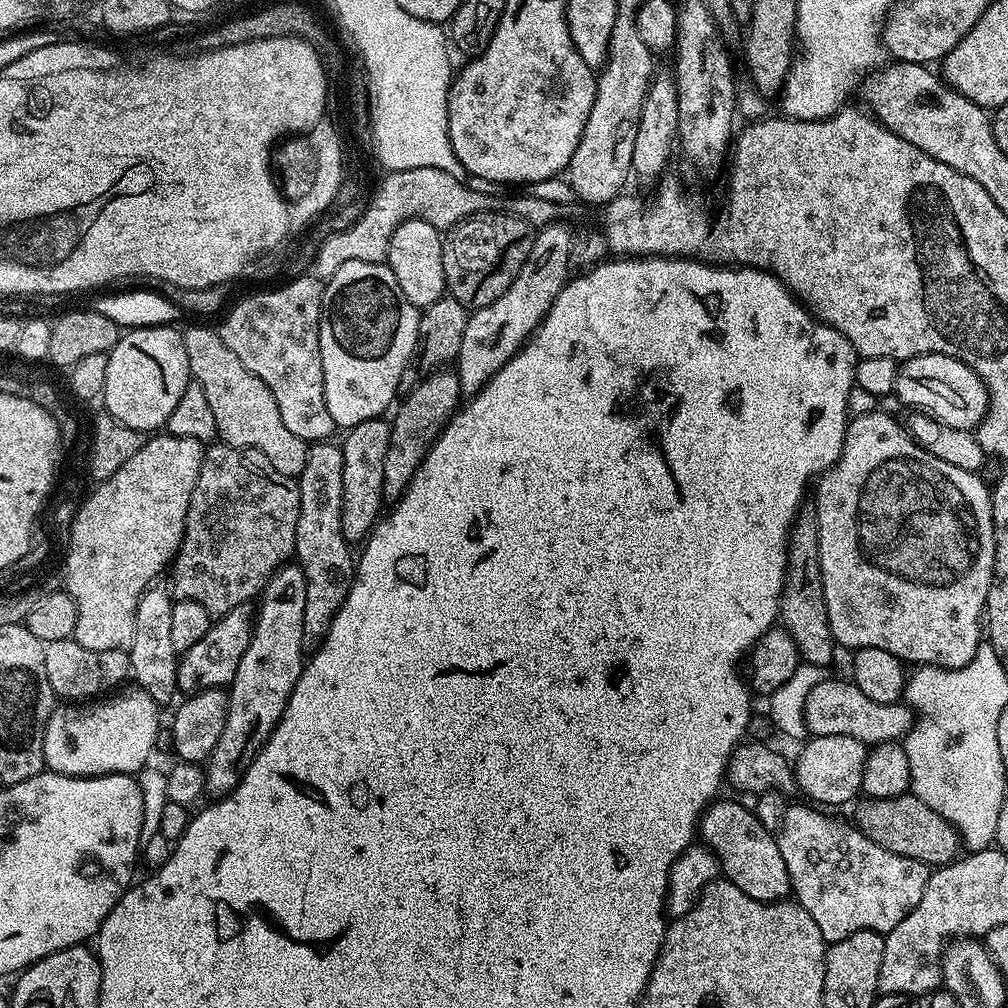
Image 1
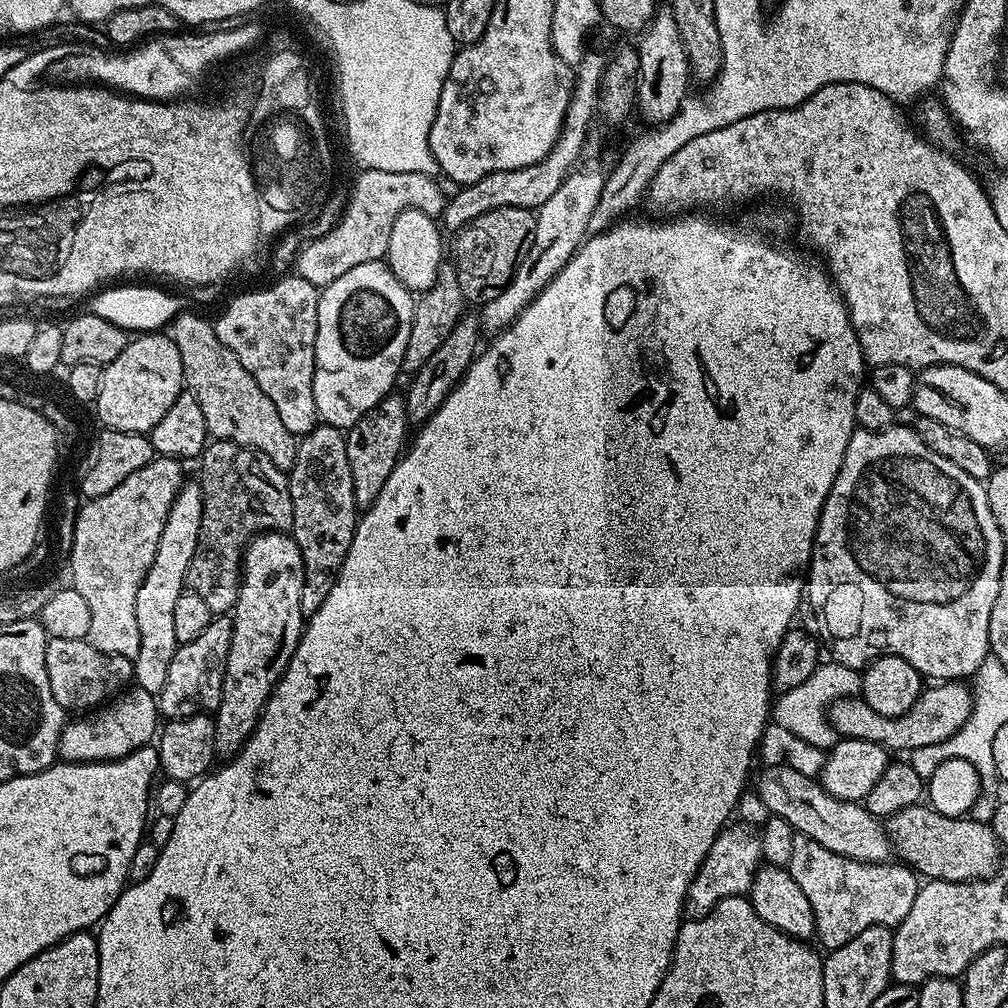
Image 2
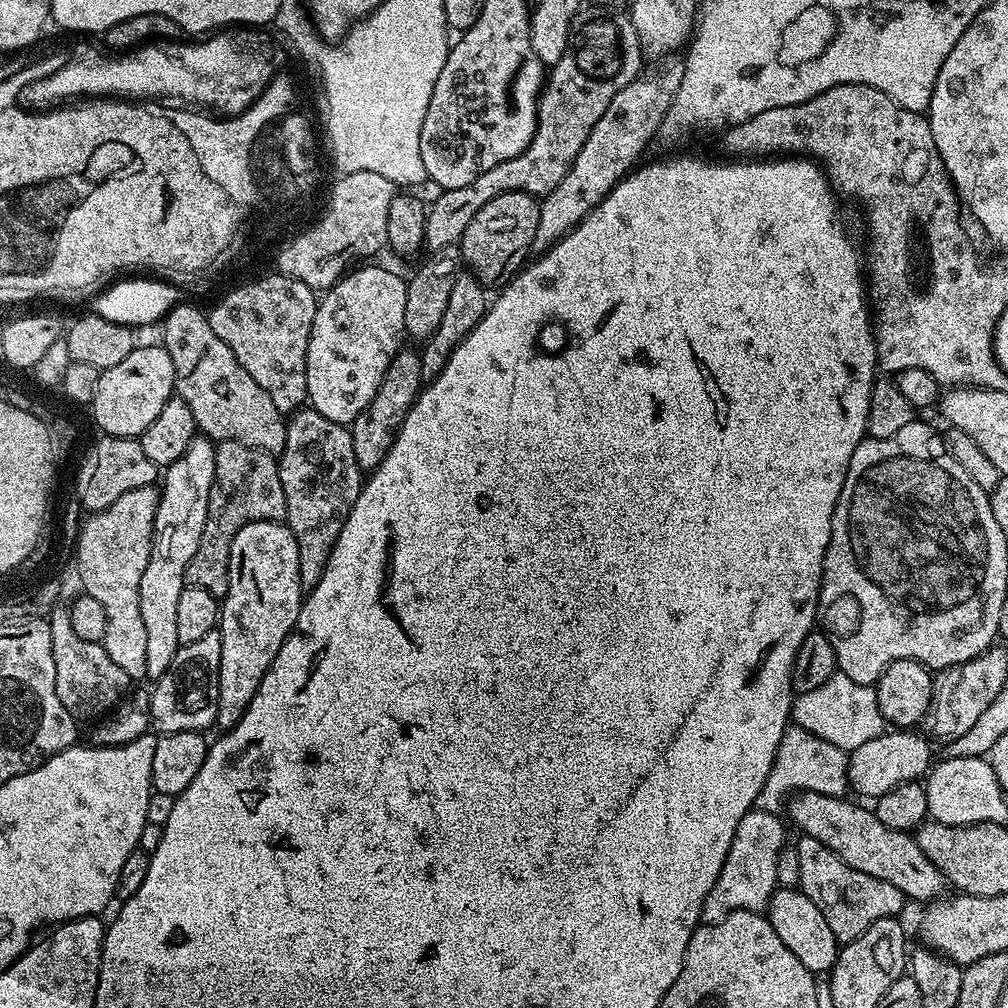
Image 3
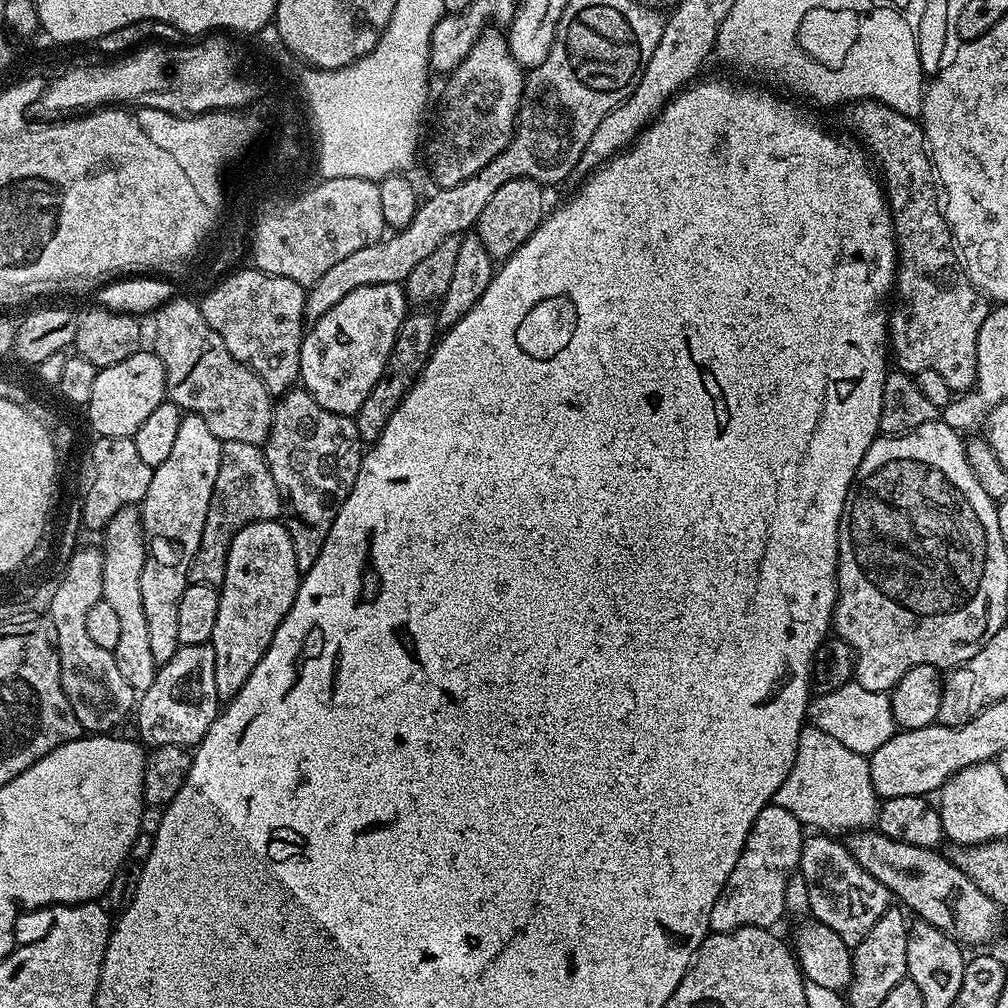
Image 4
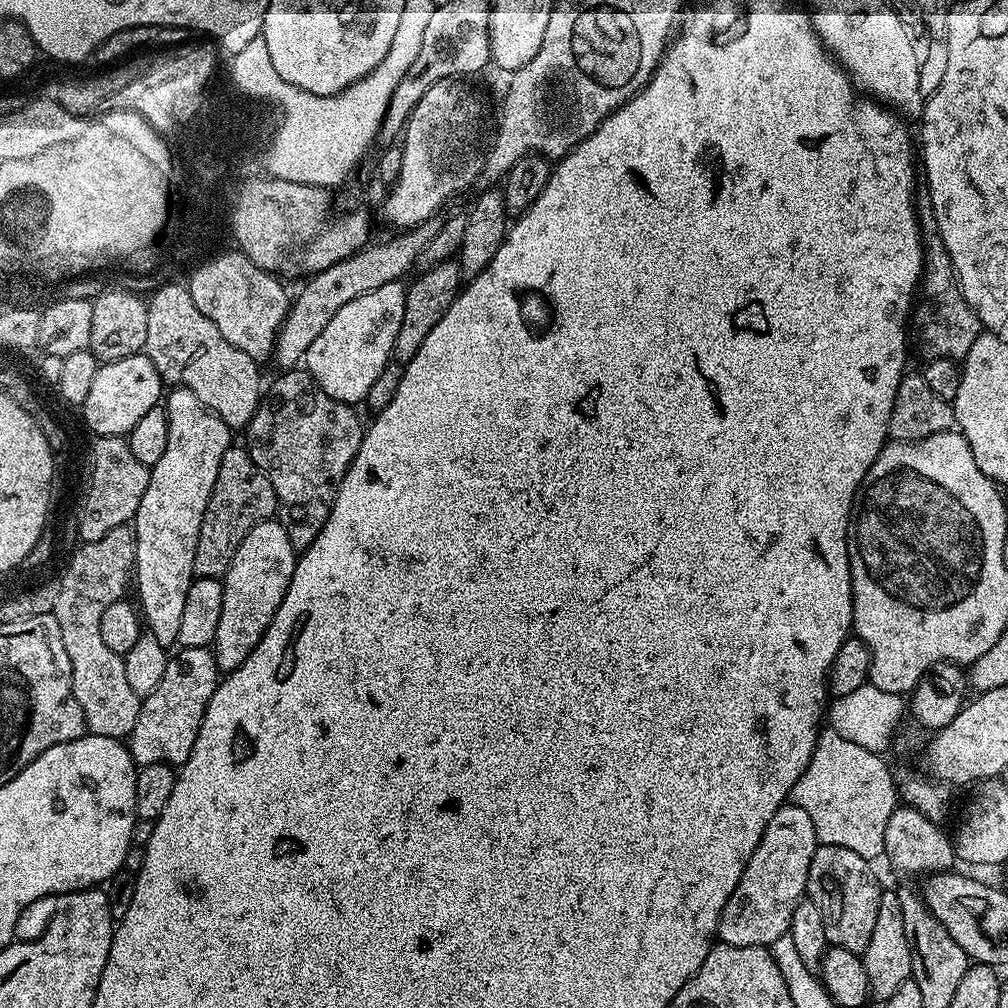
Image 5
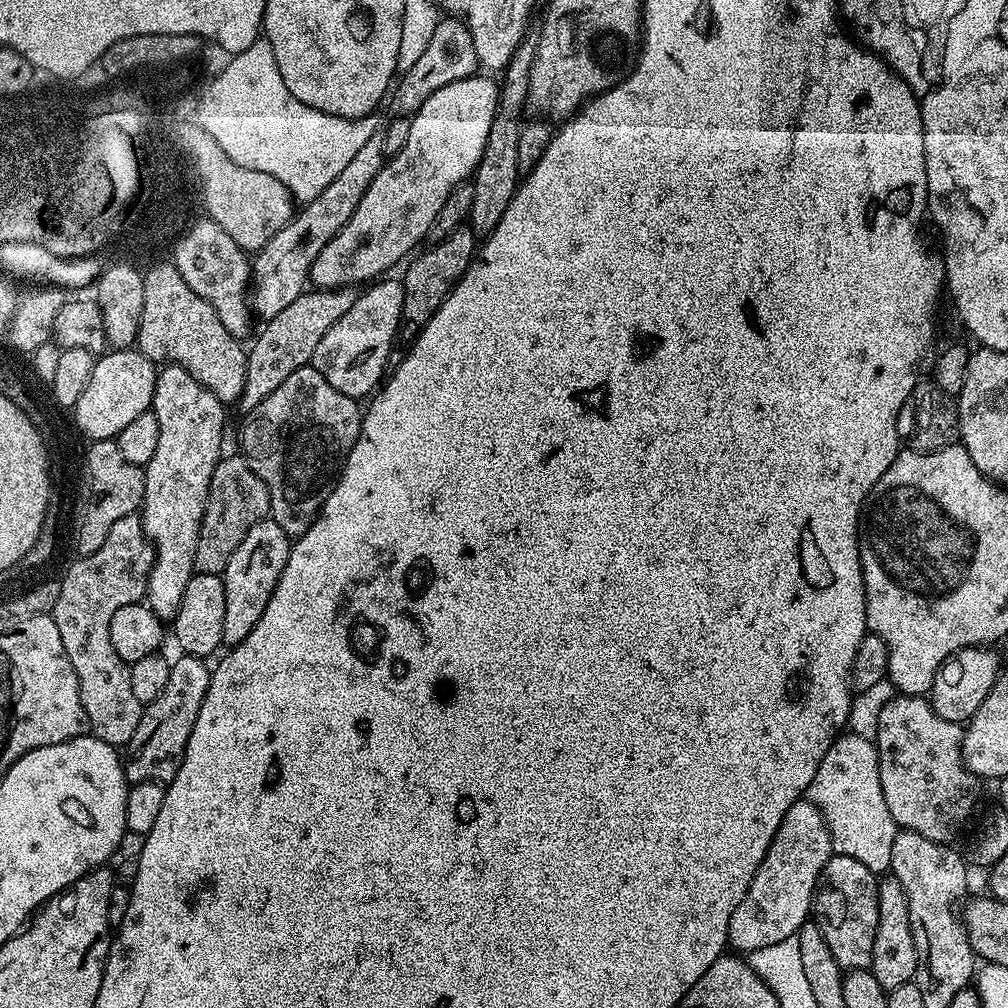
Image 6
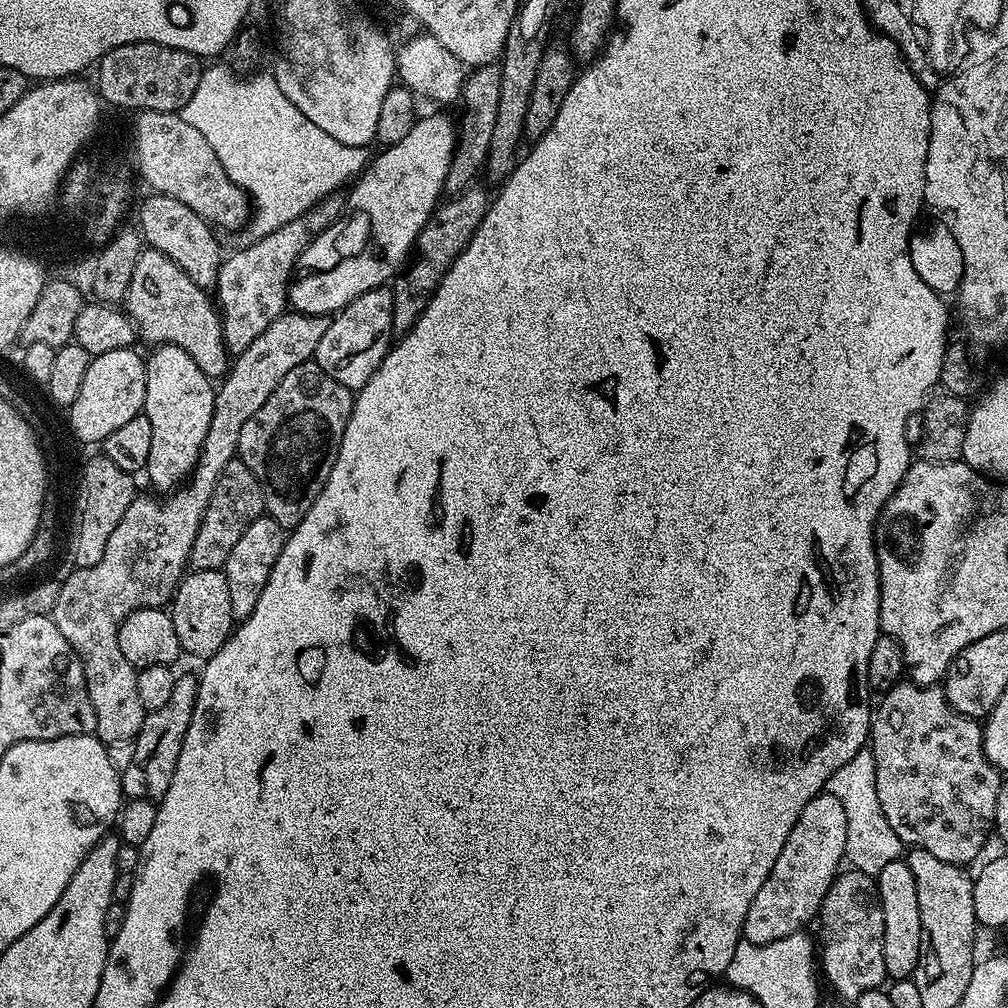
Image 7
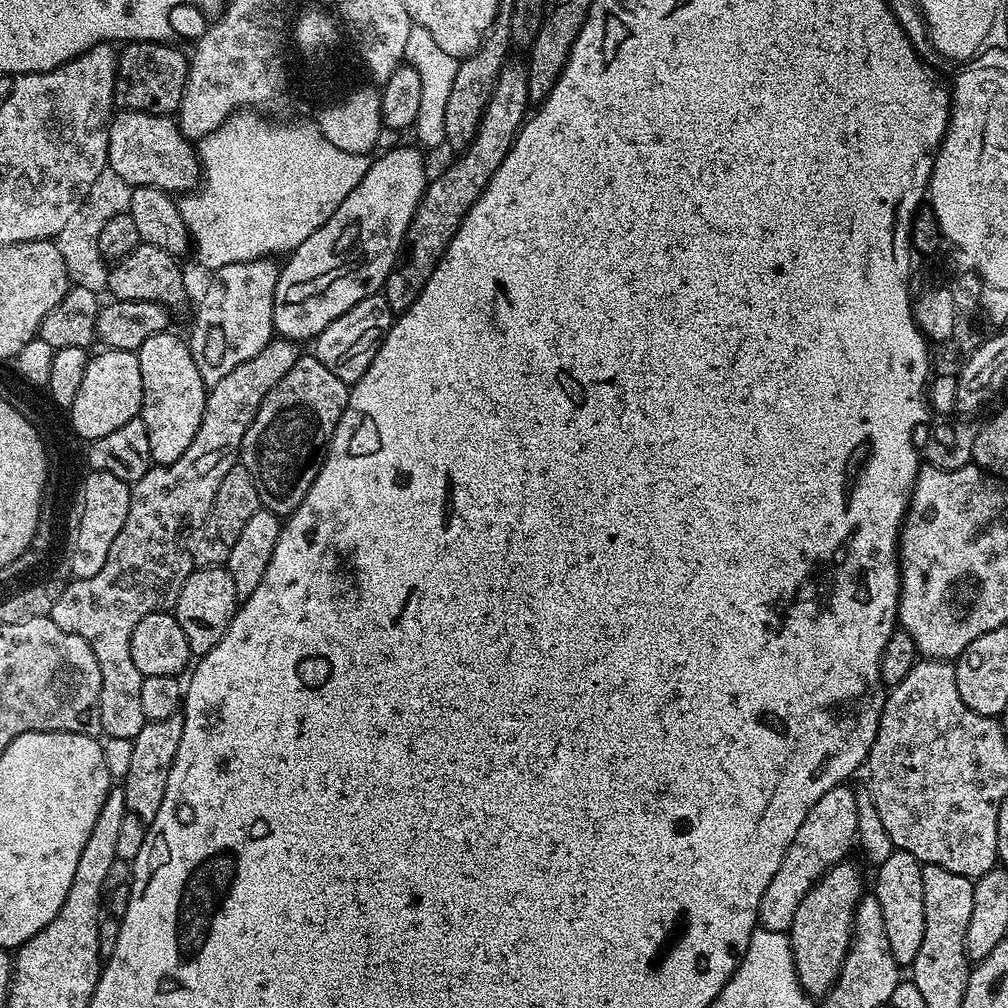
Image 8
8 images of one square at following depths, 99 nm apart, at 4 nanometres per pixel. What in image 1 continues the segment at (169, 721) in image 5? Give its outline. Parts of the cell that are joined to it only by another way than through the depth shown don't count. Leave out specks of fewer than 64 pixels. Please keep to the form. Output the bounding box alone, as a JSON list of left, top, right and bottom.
[174,603,254,697]

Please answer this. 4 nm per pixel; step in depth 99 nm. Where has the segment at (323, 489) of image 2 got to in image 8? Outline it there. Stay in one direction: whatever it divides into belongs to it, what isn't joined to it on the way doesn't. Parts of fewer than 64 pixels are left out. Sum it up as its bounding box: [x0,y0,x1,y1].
[239,354,349,518]

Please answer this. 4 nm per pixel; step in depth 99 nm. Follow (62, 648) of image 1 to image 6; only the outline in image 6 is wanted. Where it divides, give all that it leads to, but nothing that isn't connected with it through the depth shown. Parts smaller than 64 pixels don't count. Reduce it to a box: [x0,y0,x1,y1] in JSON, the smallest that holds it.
[50,515,156,746]

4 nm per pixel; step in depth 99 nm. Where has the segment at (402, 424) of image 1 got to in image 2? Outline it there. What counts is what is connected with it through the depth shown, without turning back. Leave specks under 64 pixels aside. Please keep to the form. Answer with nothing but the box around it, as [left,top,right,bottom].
[404,314,482,421]

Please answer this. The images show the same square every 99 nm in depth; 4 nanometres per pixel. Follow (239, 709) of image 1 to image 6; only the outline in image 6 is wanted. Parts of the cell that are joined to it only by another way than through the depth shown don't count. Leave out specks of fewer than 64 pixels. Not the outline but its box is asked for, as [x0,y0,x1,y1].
[222,518,293,645]

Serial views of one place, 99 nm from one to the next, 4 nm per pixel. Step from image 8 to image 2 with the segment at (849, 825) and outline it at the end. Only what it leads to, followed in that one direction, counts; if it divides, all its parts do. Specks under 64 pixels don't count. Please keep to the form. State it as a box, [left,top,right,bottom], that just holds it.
[684,822,764,919]

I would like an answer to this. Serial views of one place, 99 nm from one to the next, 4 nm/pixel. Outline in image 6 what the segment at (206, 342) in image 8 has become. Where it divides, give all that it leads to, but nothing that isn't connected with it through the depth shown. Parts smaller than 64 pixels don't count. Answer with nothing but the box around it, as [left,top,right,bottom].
[250,131,385,321]

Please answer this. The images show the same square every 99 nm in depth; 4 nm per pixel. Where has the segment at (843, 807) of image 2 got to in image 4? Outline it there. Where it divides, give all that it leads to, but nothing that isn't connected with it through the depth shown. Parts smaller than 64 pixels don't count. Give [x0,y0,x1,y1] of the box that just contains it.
[846,830,1000,945]

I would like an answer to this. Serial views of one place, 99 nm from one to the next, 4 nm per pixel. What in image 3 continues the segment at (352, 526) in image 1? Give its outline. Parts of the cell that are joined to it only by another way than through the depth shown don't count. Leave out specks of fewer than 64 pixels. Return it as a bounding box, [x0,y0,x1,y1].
[350,347,424,470]

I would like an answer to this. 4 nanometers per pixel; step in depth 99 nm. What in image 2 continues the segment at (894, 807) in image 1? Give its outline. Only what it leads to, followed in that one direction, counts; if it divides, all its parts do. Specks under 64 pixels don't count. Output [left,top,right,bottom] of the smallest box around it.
[883,802,1002,880]

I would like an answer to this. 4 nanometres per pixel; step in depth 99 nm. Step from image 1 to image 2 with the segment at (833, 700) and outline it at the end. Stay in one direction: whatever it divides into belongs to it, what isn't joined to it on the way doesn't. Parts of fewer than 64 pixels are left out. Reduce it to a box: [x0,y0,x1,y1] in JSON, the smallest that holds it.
[828,682,972,754]

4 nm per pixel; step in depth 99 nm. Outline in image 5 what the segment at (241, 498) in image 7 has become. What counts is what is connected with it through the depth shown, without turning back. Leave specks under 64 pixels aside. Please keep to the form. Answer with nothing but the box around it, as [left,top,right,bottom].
[193,446,278,580]

